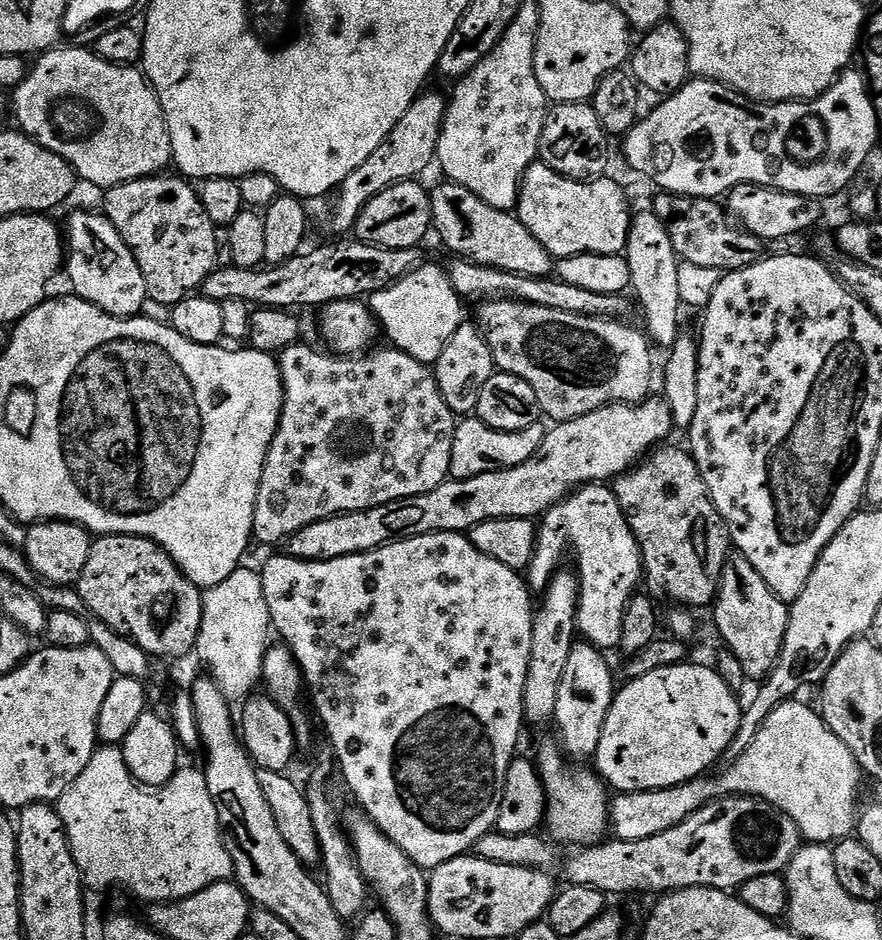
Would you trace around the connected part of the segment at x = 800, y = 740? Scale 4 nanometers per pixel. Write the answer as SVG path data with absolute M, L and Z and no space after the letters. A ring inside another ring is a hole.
M793 698L784 704L779 704L770 714L770 718L762 722L758 734L754 734L754 742L750 742L746 754L742 754L742 758L731 761L727 767L725 772L720 772L717 776L702 775L697 780L673 788L619 793L610 804L611 835L618 840L654 838L654 834L662 834L662 830L670 830L678 826L678 822L690 818L698 810L706 807L711 800L719 800L721 796L753 796L770 802L778 810L790 814L790 818L794 818L798 826L801 837L813 844L832 846L853 835L858 824L858 805L861 803L860 764L846 746L846 742L842 742L838 734L829 730L823 715L817 709L815 712L810 705L803 704L800 698Z

